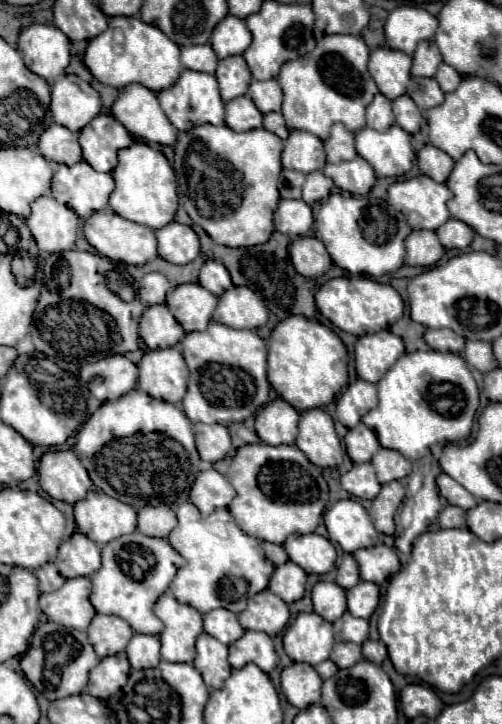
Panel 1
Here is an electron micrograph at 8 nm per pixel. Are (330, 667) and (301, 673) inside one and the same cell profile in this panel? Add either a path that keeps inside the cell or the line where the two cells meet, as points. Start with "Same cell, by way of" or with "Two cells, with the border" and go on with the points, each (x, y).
Two cells, with the border (315, 667), (316, 672), (318, 672), (320, 678), (322, 678), (323, 681)

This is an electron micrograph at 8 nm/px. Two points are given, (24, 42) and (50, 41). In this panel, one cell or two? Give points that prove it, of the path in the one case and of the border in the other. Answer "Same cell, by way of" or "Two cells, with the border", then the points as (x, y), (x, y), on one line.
Same cell, by way of (33, 49)

